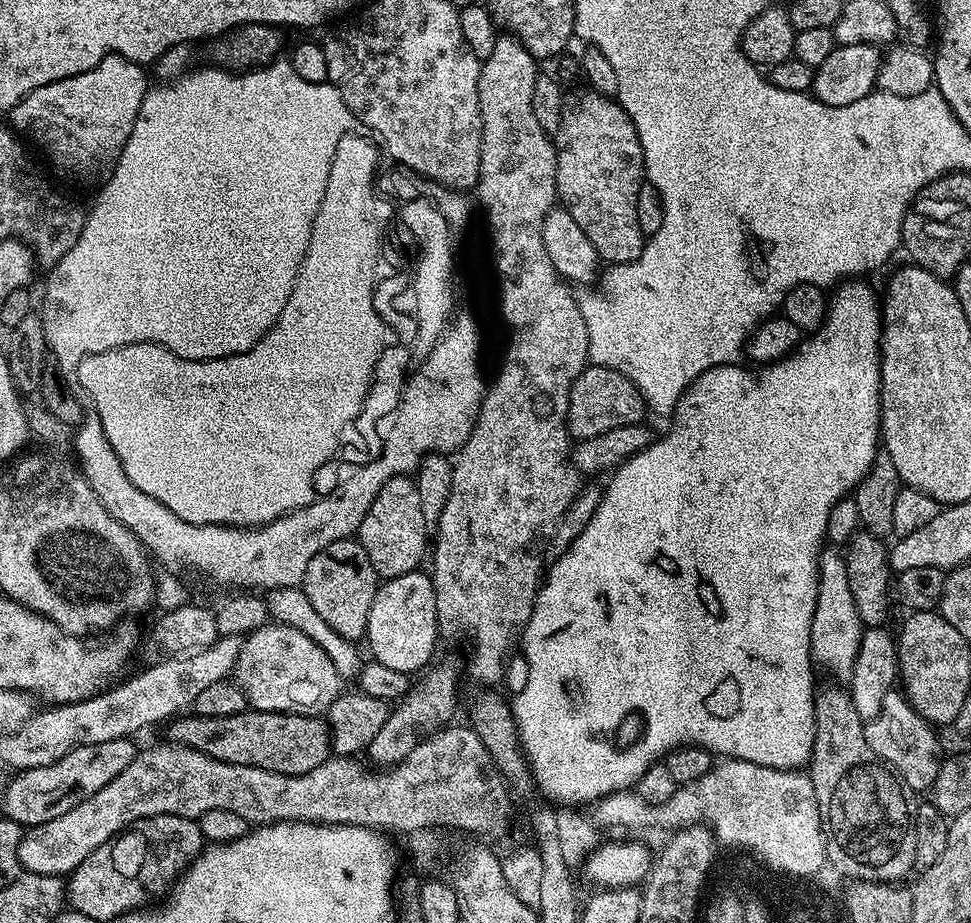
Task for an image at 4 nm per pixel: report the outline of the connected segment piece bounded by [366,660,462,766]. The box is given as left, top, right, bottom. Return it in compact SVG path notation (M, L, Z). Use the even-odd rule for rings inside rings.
M444 660L441 664L433 663L427 669L428 677L417 688L415 685L408 695L399 701L398 706L389 711L382 730L378 730L374 742L370 742L366 756L374 763L380 764L376 766L401 764L414 750L414 746L418 746L440 729L449 727L453 723L452 715L456 712L456 695L460 692L460 672L462 676L461 665L459 668L452 660Z

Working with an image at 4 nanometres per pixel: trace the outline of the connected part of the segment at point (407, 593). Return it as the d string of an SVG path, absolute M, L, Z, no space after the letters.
M417 570L384 580L377 587L374 602L370 602L366 645L372 651L371 659L382 666L390 666L390 670L415 674L419 668L427 669L433 663L436 640L436 599L431 575Z

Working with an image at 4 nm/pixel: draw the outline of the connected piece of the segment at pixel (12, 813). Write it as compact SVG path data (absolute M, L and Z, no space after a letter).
M126 739L102 742L98 746L78 746L50 766L17 771L4 792L3 815L28 828L37 828L40 824L54 822L54 818L62 818L62 814L74 810L78 802L98 794L106 782L114 782L114 778L134 762L138 748L132 743L131 739Z

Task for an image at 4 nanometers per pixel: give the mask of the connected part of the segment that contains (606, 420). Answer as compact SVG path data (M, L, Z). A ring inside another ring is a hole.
M589 366L572 382L568 403L568 434L573 441L589 440L618 426L639 424L645 419L644 399L639 390L618 370Z

